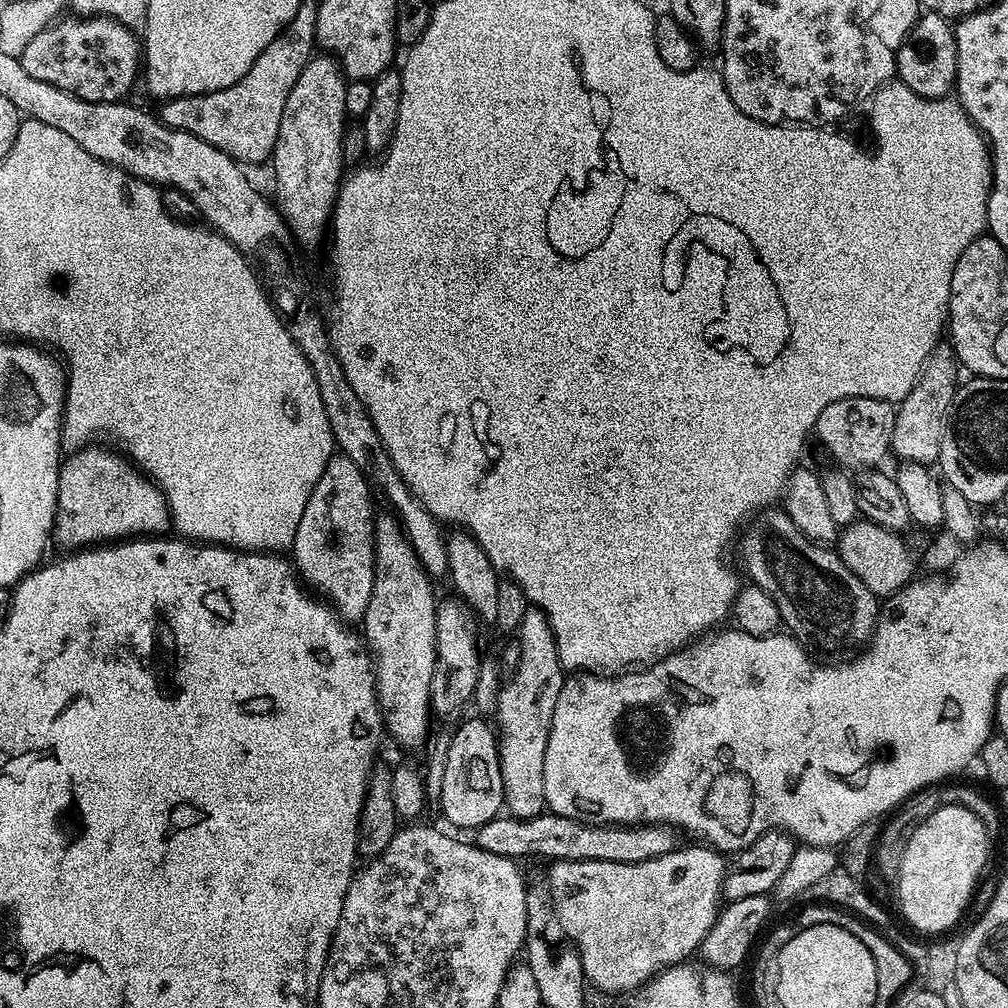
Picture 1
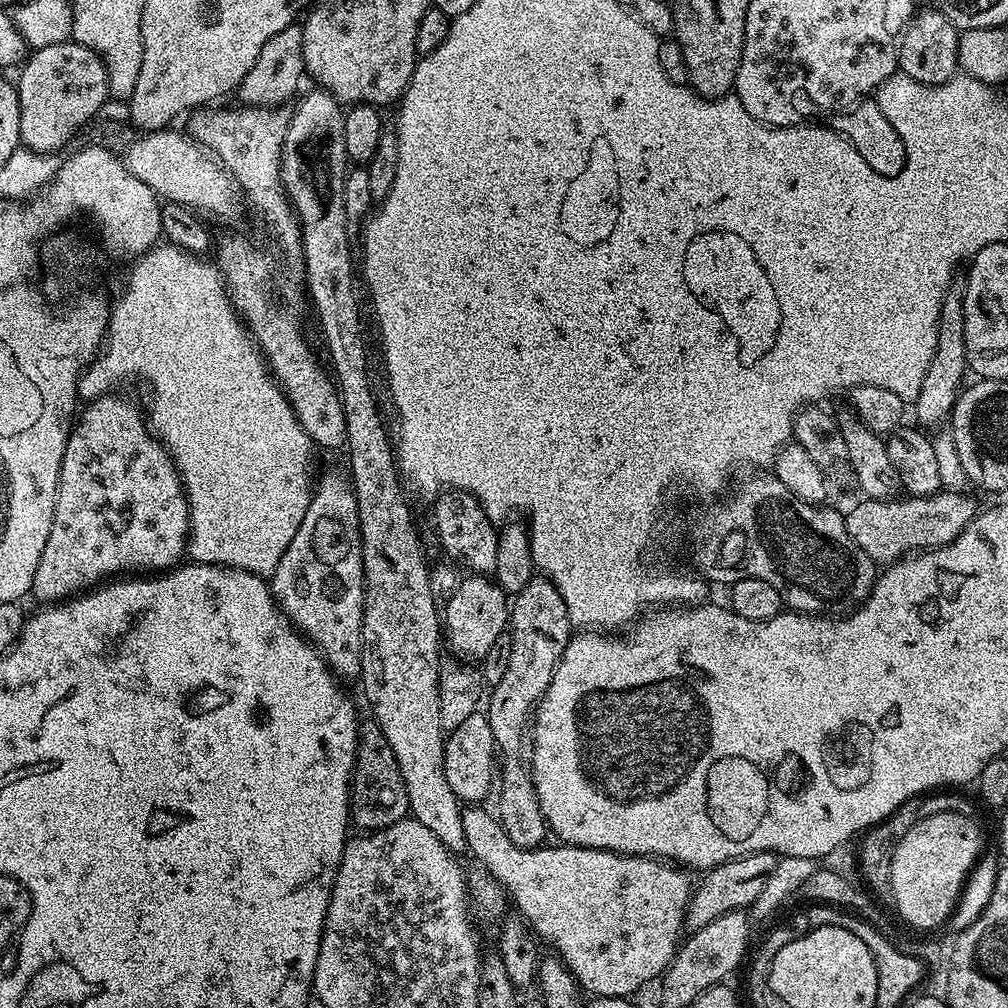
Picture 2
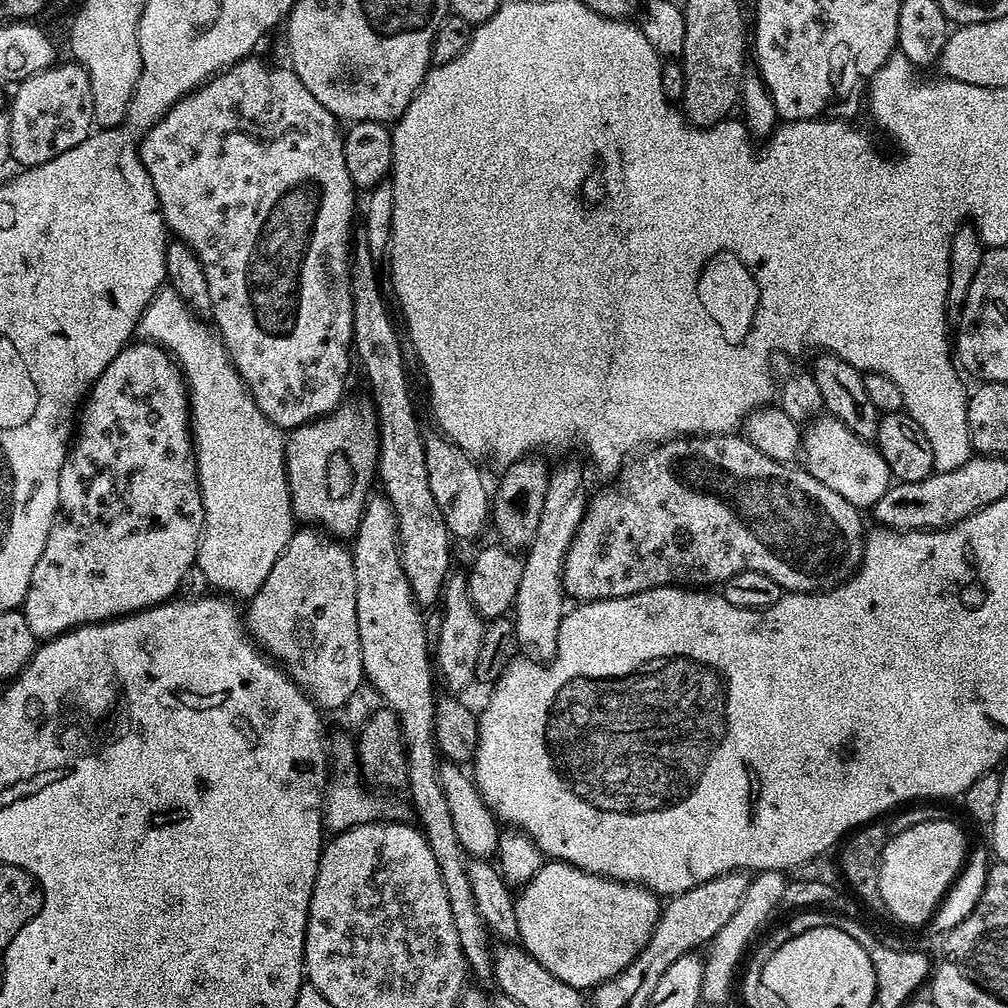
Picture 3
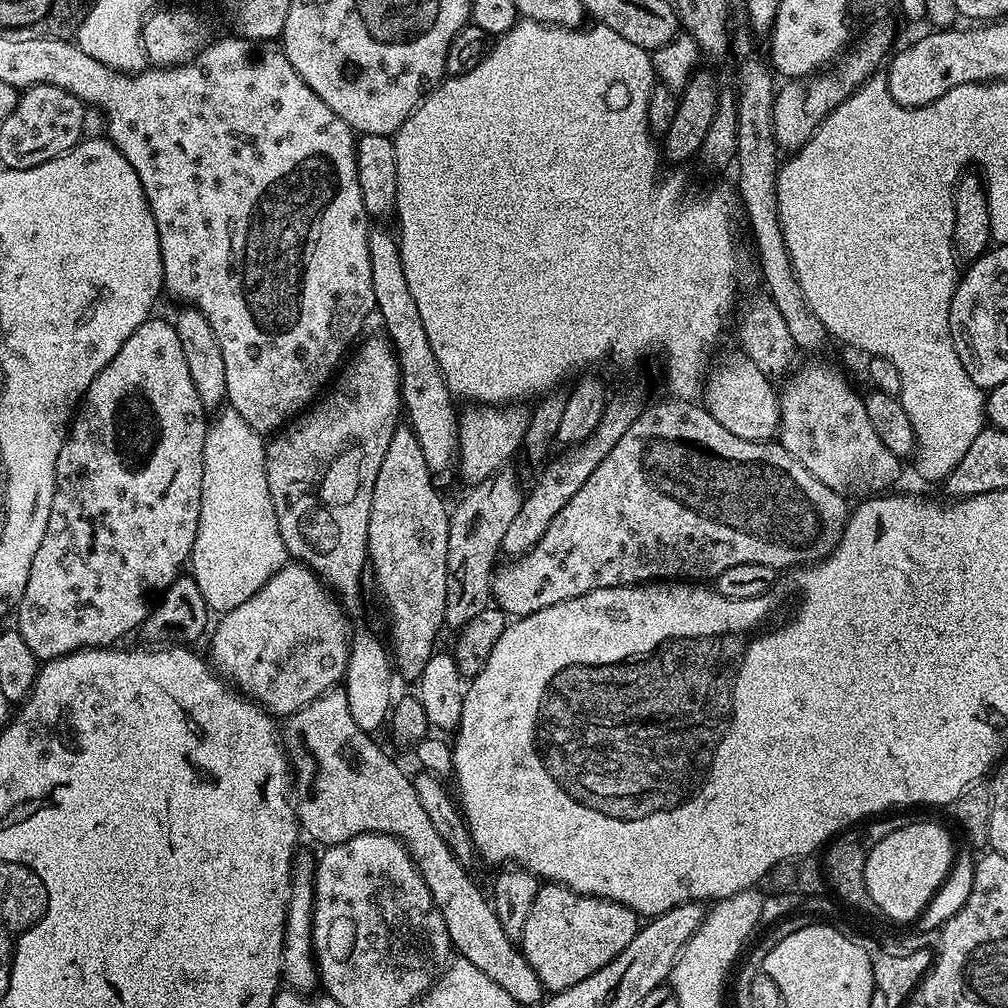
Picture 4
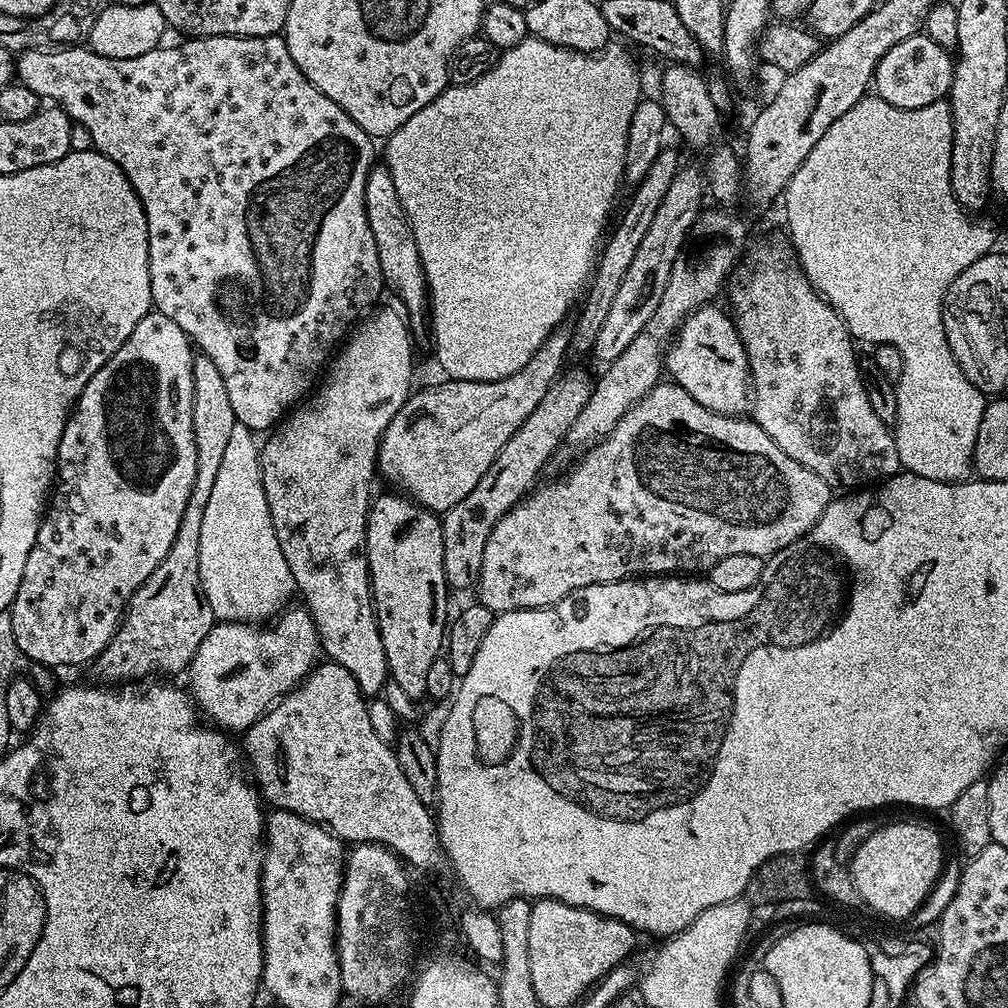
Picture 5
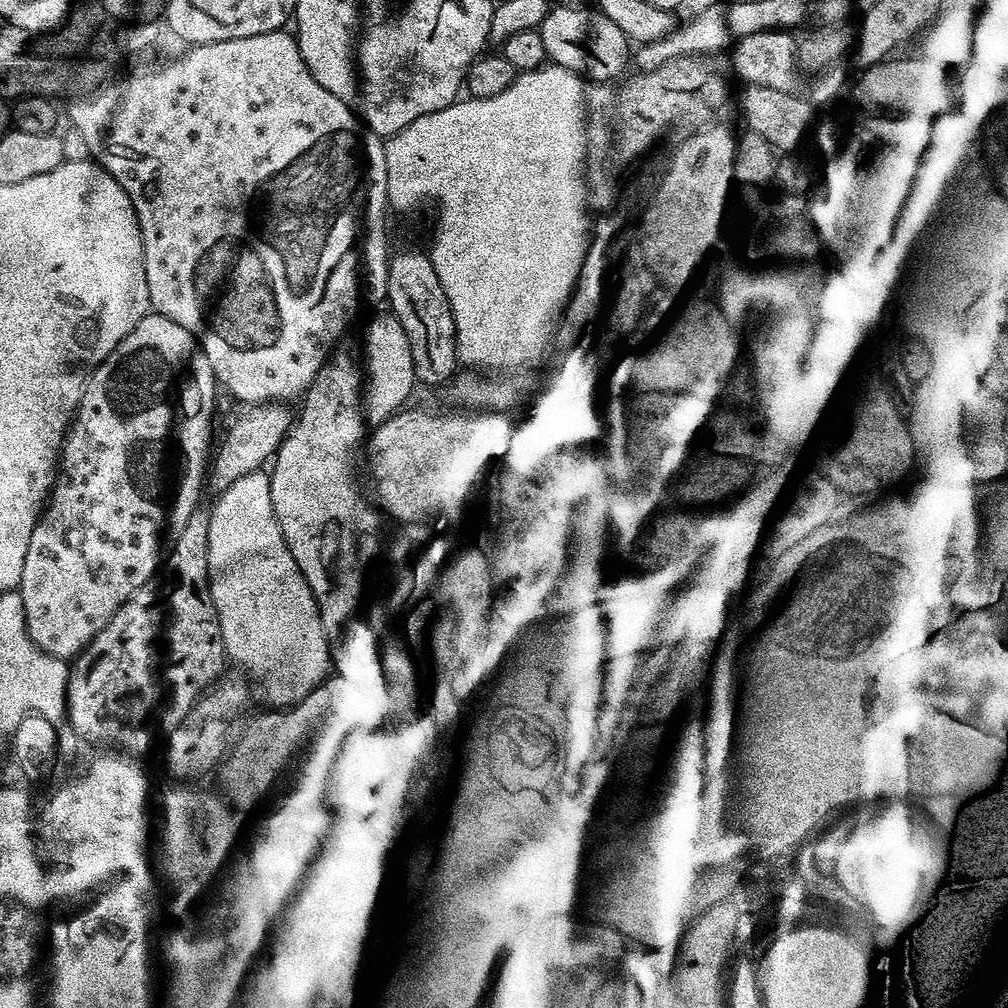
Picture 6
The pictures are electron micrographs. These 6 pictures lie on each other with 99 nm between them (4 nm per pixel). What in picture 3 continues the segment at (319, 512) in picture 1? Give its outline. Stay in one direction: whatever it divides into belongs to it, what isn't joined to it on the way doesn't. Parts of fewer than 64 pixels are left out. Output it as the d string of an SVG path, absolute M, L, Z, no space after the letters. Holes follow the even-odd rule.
M304 526L299 530L293 531L292 537L288 545L282 550L282 554L274 562L274 566L270 570L270 574L266 574L266 582L262 582L262 586L247 601L248 612L246 608L246 627L249 636L253 641L275 663L283 668L284 673L295 682L297 687L304 692L305 696L321 710L327 708L340 708L356 691L359 690L360 684L365 683L364 667L362 666L362 646L358 642L358 610L356 609L356 583L354 582L354 562L352 561L351 551L347 547L344 548L339 539L333 538L323 531L313 530L311 527Z

